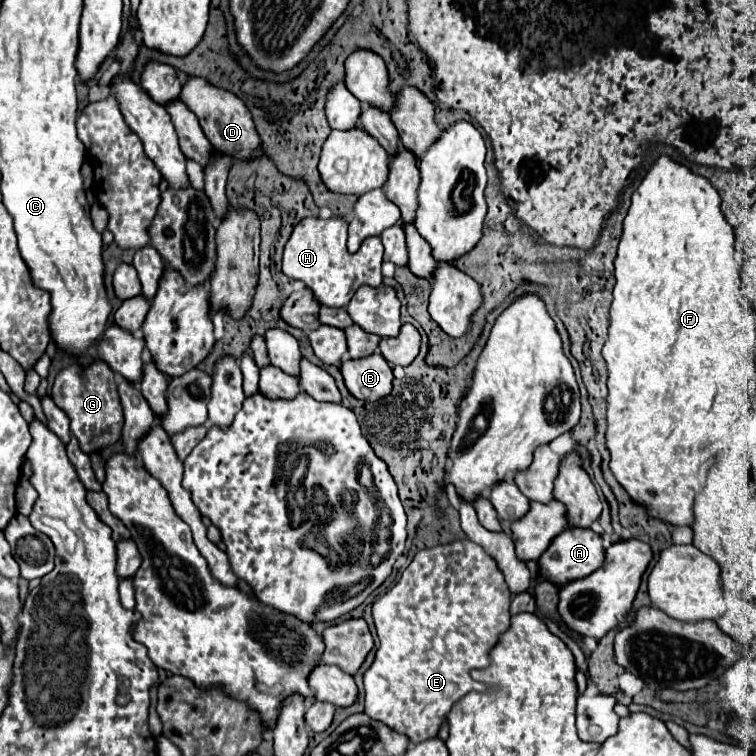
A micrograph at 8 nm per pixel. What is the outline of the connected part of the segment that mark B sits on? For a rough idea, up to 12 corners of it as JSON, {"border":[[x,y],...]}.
{"border":[[379,354],[343,362],[357,400],[391,394],[393,372]]}

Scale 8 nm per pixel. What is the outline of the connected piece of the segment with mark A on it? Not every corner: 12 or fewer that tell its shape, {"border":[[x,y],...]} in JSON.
{"border":[[567,528],[537,560],[547,582],[585,578],[605,558],[601,536]]}

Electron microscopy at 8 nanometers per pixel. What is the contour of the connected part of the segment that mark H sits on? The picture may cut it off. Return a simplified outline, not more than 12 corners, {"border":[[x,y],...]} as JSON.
{"border":[[341,218],[301,220],[283,272],[321,306],[381,286],[383,244],[347,250]]}

